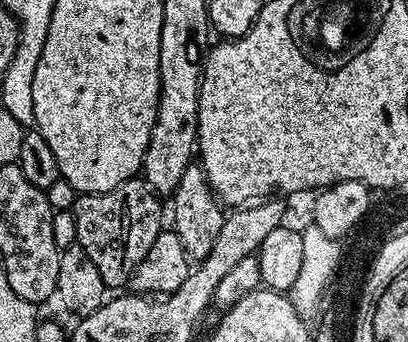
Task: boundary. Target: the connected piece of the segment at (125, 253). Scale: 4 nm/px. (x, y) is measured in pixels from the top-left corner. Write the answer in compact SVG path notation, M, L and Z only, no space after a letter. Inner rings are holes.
M141 176L127 179L111 188L111 192L78 193L72 209L77 229L76 245L91 256L106 288L124 287L135 268L139 268L143 256L151 252L151 244L155 244L163 229L160 201L157 191L152 190Z

